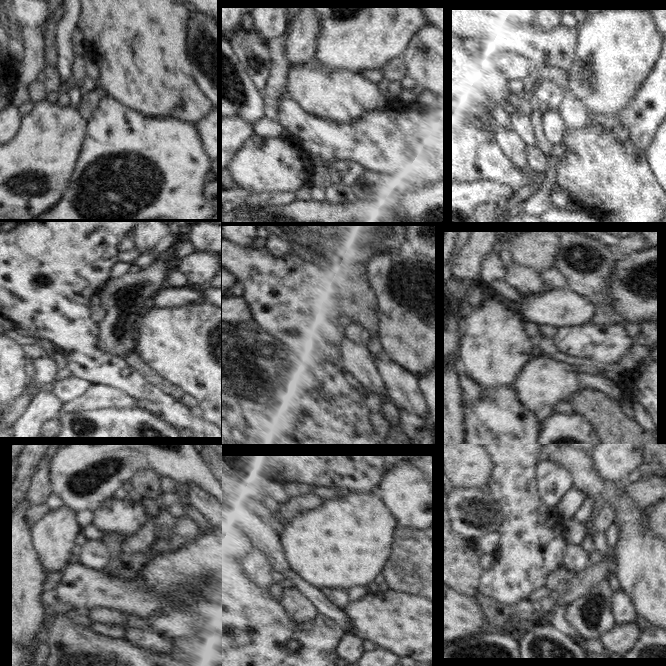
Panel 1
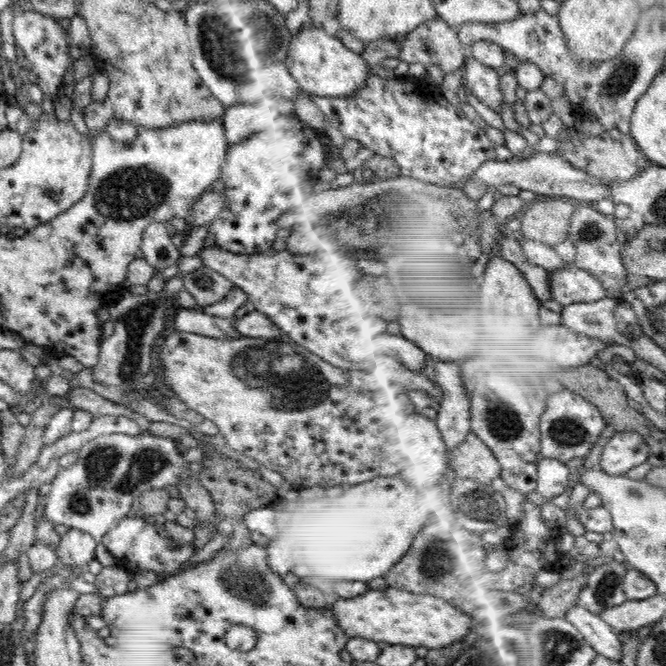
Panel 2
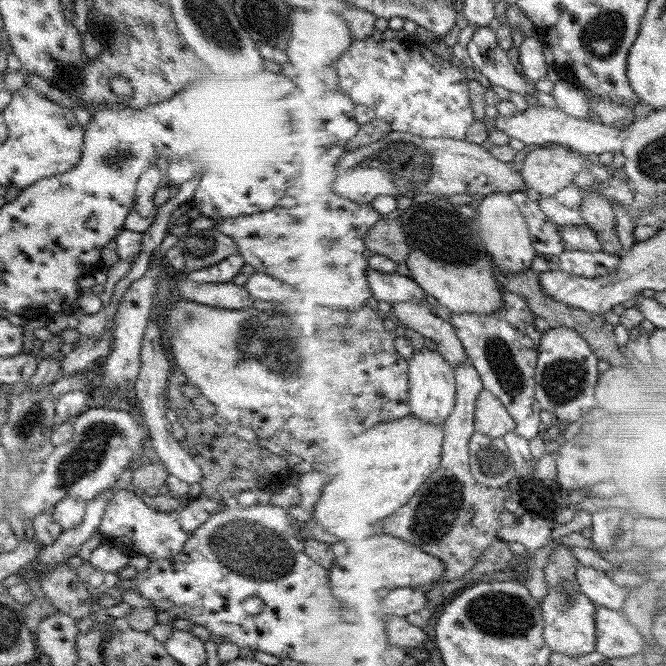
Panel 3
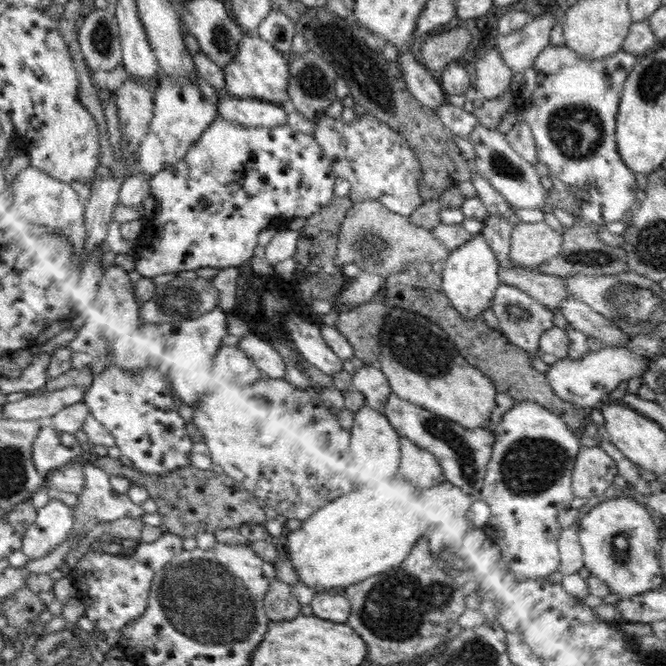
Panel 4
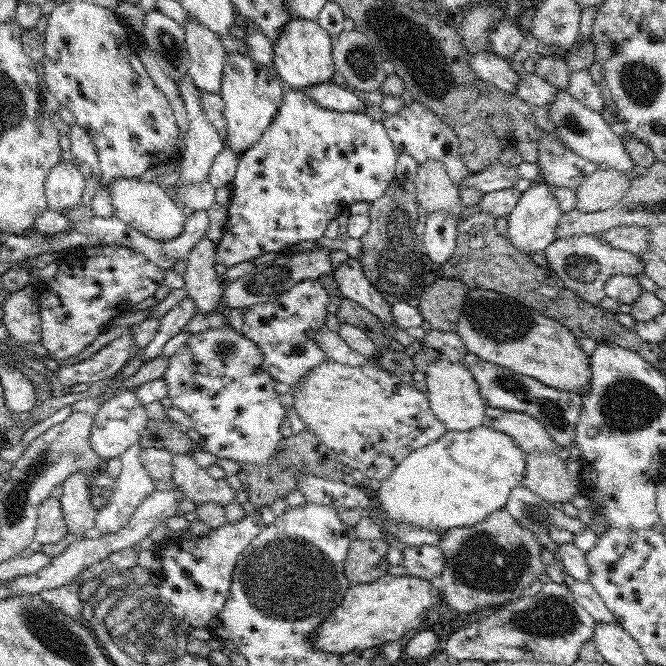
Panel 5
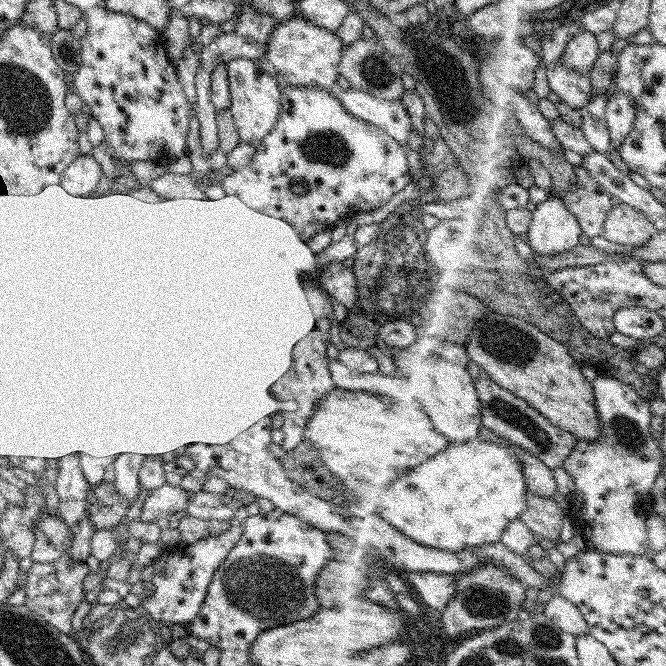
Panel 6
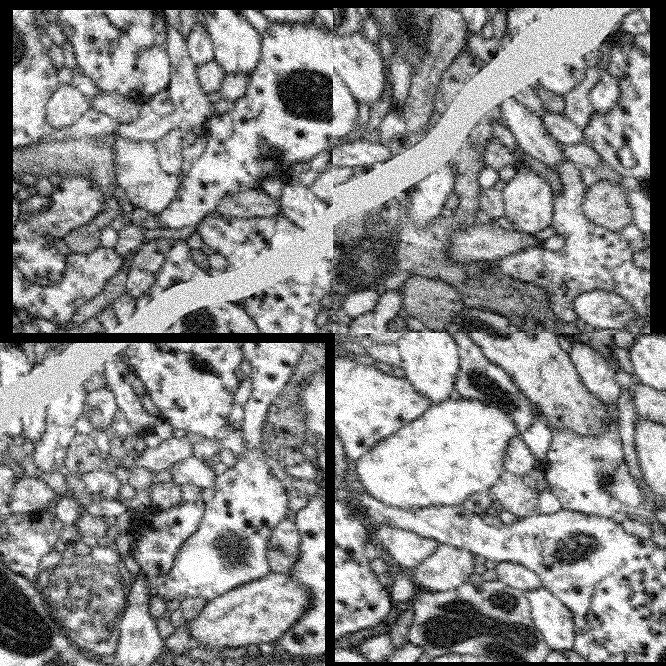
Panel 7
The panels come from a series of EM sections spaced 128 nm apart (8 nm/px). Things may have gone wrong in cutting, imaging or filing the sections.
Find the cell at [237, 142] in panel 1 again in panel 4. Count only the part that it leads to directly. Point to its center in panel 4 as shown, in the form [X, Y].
[243, 112]

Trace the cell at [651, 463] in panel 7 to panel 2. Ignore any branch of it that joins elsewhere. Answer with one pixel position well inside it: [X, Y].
[655, 539]

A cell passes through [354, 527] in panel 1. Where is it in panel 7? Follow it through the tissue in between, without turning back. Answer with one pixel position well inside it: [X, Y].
[458, 449]

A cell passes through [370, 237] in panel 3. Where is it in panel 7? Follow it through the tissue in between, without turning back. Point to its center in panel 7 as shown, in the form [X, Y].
[435, 303]

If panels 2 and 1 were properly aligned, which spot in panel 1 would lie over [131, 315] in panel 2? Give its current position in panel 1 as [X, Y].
[122, 296]

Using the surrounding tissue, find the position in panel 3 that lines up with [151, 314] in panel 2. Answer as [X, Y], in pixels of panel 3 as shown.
[140, 281]

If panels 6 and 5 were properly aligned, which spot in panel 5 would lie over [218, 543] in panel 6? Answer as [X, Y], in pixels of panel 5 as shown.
[243, 535]

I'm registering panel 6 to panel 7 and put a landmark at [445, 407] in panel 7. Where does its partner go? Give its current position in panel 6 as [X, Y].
[471, 437]

